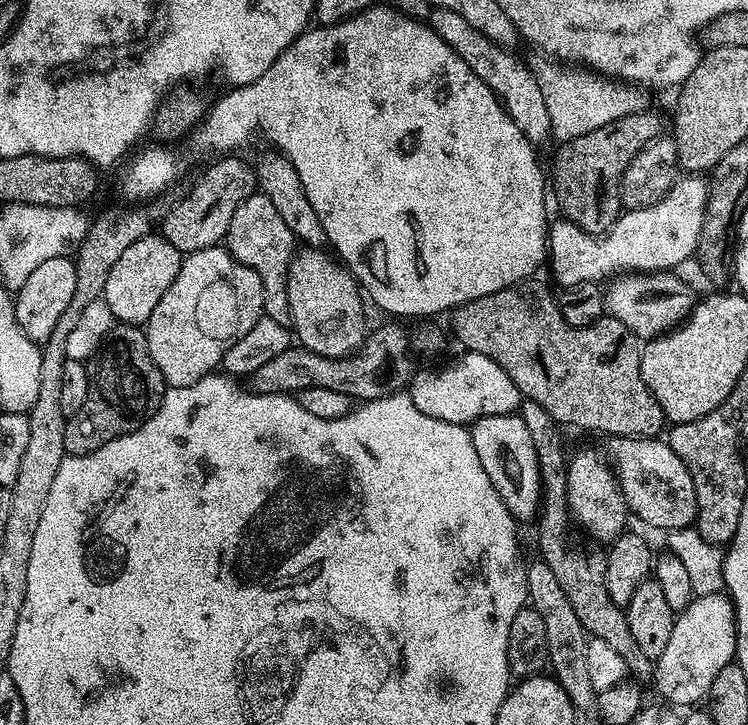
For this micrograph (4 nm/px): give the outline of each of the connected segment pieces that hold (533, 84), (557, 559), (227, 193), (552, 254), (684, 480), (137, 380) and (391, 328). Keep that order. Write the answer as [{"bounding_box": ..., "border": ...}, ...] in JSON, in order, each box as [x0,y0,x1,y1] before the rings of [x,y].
[{"bounding_box":[430,7,552,146],"border":[[[433,7],[430,12],[430,26],[439,34],[442,42],[446,42],[446,46],[450,46],[450,50],[454,50],[454,54],[458,54],[458,58],[462,58],[462,62],[466,62],[466,66],[470,66],[470,70],[474,70],[474,74],[478,74],[478,78],[482,78],[482,82],[490,86],[500,104],[508,111],[514,126],[522,130],[524,137],[533,146],[540,146],[544,139],[548,140],[552,136],[546,101],[531,67],[527,68],[518,57],[511,56],[513,53],[509,49],[486,38],[486,34],[474,30],[474,26],[470,26],[454,10]]]},{"bounding_box":[518,400,654,681],"border":[[[524,400],[518,414],[522,422],[526,422],[526,430],[530,430],[540,467],[542,503],[535,524],[537,523],[536,544],[540,547],[541,558],[544,559],[541,560],[543,567],[552,573],[552,578],[558,582],[558,586],[562,586],[566,598],[570,598],[570,607],[573,608],[574,614],[578,614],[578,622],[582,622],[585,633],[591,639],[608,643],[621,656],[622,662],[626,662],[629,673],[637,681],[651,681],[654,676],[653,661],[646,654],[642,654],[642,650],[634,642],[627,626],[625,609],[615,604],[606,590],[604,579],[608,565],[607,555],[603,551],[591,552],[588,548],[579,548],[568,533],[568,465],[566,452],[564,456],[564,446],[560,442],[561,429],[556,420],[550,418],[550,414],[546,414],[546,410],[542,410],[542,406],[538,406],[538,402],[533,400]]]},{"bounding_box":[162,154,257,253],"border":[[[224,154],[213,159],[209,163],[213,164],[193,182],[192,189],[165,214],[162,235],[180,253],[217,247],[228,235],[234,210],[238,210],[238,206],[257,191],[255,167],[238,157],[236,154]]]},{"bounding_box":[547,174,709,289],"border":[[[684,174],[672,185],[654,206],[629,208],[621,211],[615,224],[603,236],[591,236],[586,230],[574,226],[574,222],[556,218],[548,225],[547,263],[552,264],[552,276],[560,283],[561,289],[579,284],[604,282],[617,274],[647,274],[649,272],[667,272],[676,270],[683,260],[692,260],[696,248],[700,245],[702,222],[706,214],[709,181],[700,174]]]},{"bounding_box":[609,438,697,532],"border":[[[660,438],[622,439],[609,441],[610,466],[617,479],[624,503],[629,511],[646,524],[671,532],[691,527],[695,523],[697,498],[693,479],[674,454],[667,441]]]},{"bounding_box":[64,323,166,456],"border":[[[117,323],[87,370],[86,402],[82,402],[78,414],[64,421],[64,450],[69,456],[90,454],[106,442],[114,442],[114,438],[138,430],[155,414],[164,397],[166,385],[158,366],[154,366],[154,358],[150,358],[143,327]]]},{"bounding_box":[254,322,414,402],"border":[[[388,322],[377,332],[369,331],[364,337],[364,344],[356,352],[351,352],[349,356],[342,358],[326,358],[322,354],[314,354],[310,350],[299,346],[293,346],[278,354],[278,358],[270,358],[270,362],[265,362],[263,366],[258,366],[254,373],[255,391],[260,394],[273,394],[272,392],[292,392],[299,394],[307,388],[321,388],[322,390],[338,390],[338,394],[346,394],[354,402],[366,400],[377,400],[386,398],[390,394],[401,391],[412,380],[414,367],[412,368],[412,356],[408,353],[410,348],[410,332],[403,328],[403,323]]]}]

